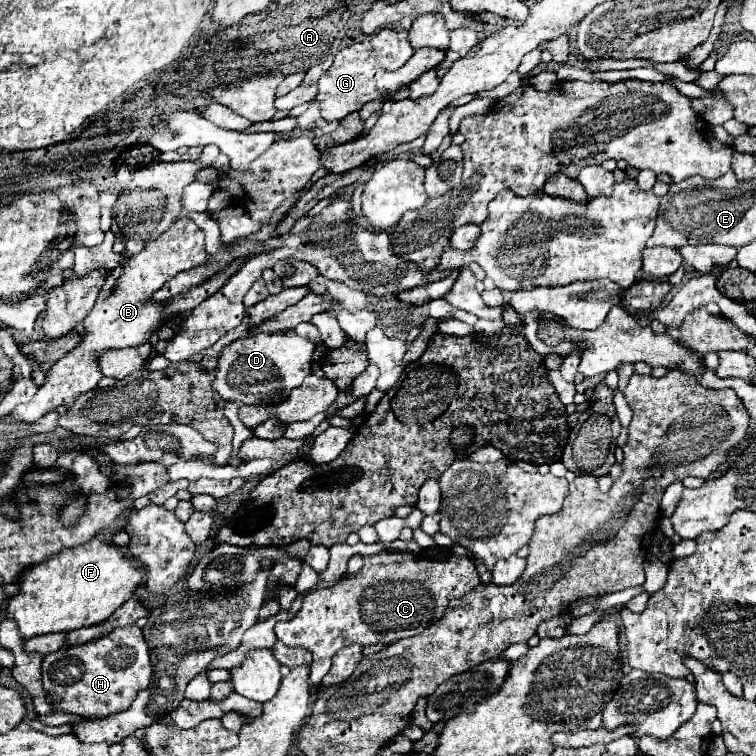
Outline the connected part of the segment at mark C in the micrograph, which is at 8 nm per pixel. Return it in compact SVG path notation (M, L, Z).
M381 552L375 556L365 558L363 568L337 582L331 588L321 588L305 596L301 612L289 620L289 622L277 622L275 634L277 638L287 646L303 646L313 654L313 666L311 666L311 684L321 686L321 678L331 668L331 658L337 650L351 646L351 644L391 644L401 638L411 638L421 634L427 626L437 622L449 600L465 596L469 590L473 590L479 584L479 574L475 570L473 560L463 556L451 556L447 560L431 560L427 556L407 554L407 552Z

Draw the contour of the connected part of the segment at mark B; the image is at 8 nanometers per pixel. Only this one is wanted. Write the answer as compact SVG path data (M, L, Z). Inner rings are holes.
M179 218L159 238L149 240L143 252L125 260L121 266L117 266L107 276L93 310L81 322L83 336L81 336L79 346L73 348L69 354L65 354L61 360L57 360L51 366L51 370L45 376L45 384L37 390L33 400L17 406L9 418L37 422L45 412L51 412L57 406L67 406L67 408L73 406L79 394L93 390L97 382L103 378L99 364L97 364L97 356L101 352L113 350L113 348L129 348L129 346L147 342L151 334L155 334L171 318L171 316L167 316L165 320L161 318L165 304L153 302L151 300L153 292L159 290L175 274L189 270L197 264L203 264L209 258L209 254L205 252L203 238L205 238L203 232L197 228L193 220Z

